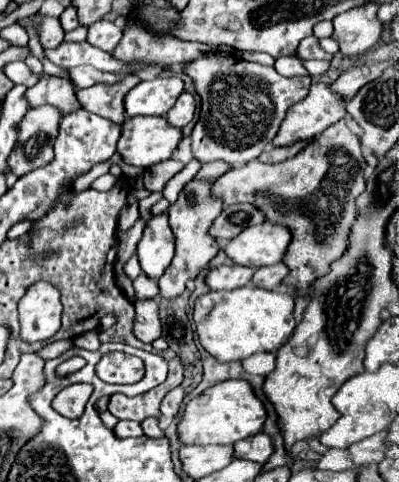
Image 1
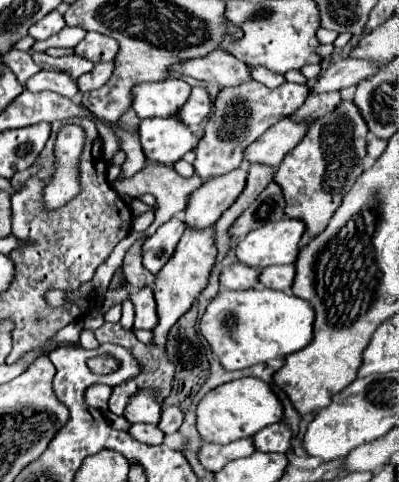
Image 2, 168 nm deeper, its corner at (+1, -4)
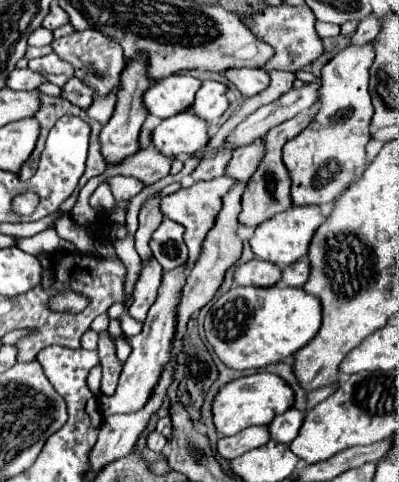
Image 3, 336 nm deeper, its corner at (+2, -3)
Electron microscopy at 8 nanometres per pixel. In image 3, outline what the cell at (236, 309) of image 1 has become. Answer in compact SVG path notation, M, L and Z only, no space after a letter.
M231 287L225 295L221 295L205 315L205 337L213 345L215 355L231 369L245 371L245 369L261 369L265 365L277 363L283 357L293 355L301 347L305 347L319 331L321 325L321 303L305 293L303 289L293 287Z

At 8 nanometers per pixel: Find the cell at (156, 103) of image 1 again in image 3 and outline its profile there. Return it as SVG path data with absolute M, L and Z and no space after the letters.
M169 75L145 91L143 105L151 115L165 119L189 109L199 87L201 81L191 75Z

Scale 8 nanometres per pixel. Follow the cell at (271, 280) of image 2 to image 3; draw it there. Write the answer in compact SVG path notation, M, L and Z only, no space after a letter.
M299 259L297 263L281 269L281 283L287 287L303 287L309 277L309 261Z

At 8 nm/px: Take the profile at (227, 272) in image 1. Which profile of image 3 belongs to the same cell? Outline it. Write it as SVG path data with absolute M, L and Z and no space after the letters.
M251 259L243 265L235 267L233 283L235 285L251 285L251 287L271 287L281 279L281 269L269 261Z

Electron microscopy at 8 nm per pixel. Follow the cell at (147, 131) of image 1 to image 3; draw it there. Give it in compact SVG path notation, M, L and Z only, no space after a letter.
M183 111L181 115L163 119L153 129L151 139L157 151L165 157L193 155L207 145L207 123L197 119L191 111Z

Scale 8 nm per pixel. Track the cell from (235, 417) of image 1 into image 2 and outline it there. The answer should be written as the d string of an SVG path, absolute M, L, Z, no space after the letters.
M248 376L234 382L226 382L210 390L198 404L196 416L198 416L198 432L206 442L230 444L234 440L254 436L268 424L280 422L284 416L284 408L274 390L270 388L270 384Z

